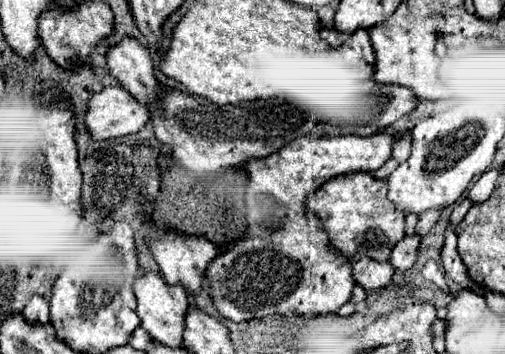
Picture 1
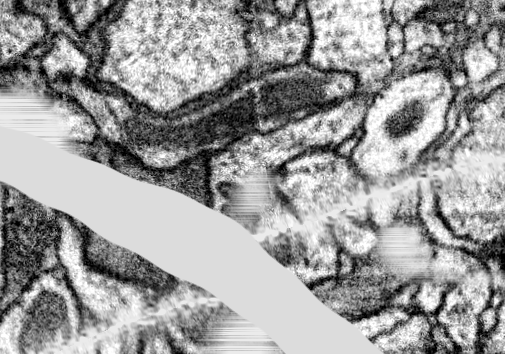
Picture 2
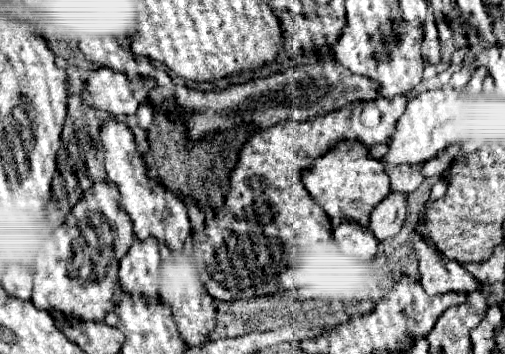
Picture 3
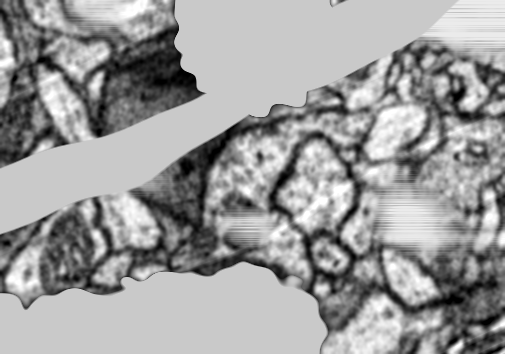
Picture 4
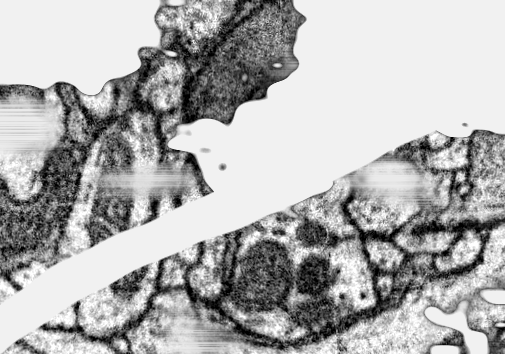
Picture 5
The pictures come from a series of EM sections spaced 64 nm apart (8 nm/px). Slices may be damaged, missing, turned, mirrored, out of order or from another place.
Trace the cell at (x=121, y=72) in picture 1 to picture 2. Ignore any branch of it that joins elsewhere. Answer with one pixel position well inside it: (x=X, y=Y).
(x=66, y=59)

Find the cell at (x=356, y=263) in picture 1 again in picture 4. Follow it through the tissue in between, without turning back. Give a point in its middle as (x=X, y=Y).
(x=327, y=255)

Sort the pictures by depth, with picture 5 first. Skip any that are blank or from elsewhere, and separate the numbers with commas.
5, 4, 3, 2, 1

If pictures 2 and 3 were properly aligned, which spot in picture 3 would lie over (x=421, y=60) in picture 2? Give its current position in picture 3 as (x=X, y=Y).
(x=453, y=70)

